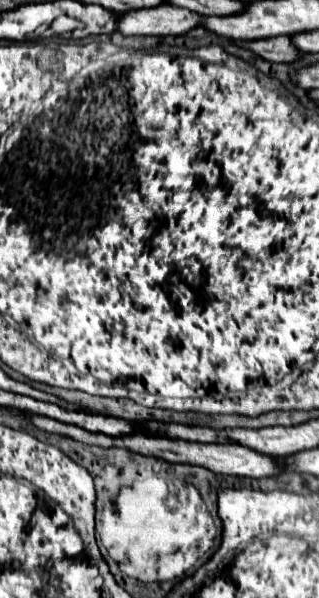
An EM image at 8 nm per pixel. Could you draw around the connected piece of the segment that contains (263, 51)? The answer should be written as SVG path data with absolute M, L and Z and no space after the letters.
M287 36L279 38L261 38L259 42L237 42L239 48L251 50L257 56L269 60L269 62L293 62L301 52L291 44Z

